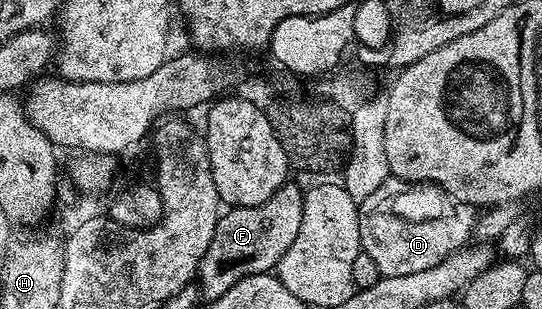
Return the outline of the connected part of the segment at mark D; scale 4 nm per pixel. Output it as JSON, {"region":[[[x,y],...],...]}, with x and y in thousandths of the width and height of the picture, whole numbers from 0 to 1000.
{"region":[[[685,625],[661,667],[661,751],[668,819],[683,828],[703,900],[712,893],[756,893],[762,880],[786,880],[801,854],[815,854],[838,816],[854,809],[873,780],[882,702],[880,670],[849,654],[828,628],[819,638],[823,680],[801,699],[804,718],[749,725],[712,699],[694,699],[694,625]]]}

